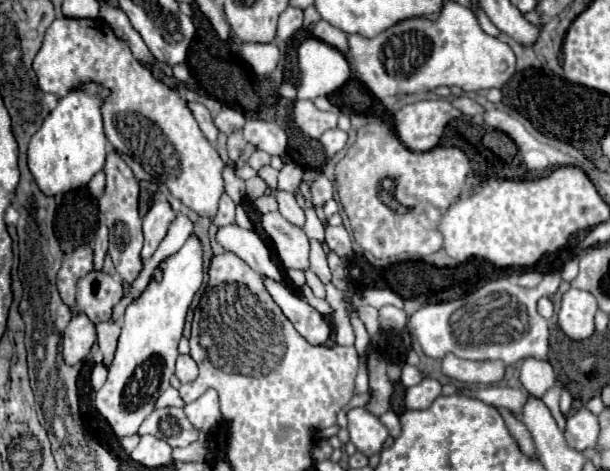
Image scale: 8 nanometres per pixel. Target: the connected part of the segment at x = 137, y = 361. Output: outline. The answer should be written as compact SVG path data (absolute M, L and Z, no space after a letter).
M192 233L180 251L160 263L162 279L150 279L148 287L126 307L116 357L110 365L104 387L96 393L96 409L110 423L118 439L134 435L140 423L152 413L160 391L170 387L186 311L204 279L202 257L202 241Z

